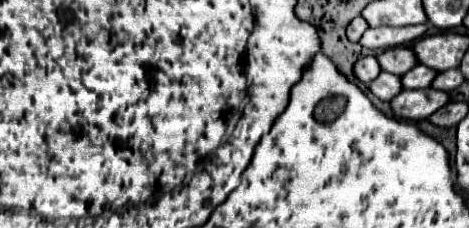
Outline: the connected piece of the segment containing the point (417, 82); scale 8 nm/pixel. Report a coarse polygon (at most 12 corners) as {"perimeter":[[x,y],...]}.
{"perimeter":[[419,63],[401,77],[405,89],[431,87],[433,69]]}

